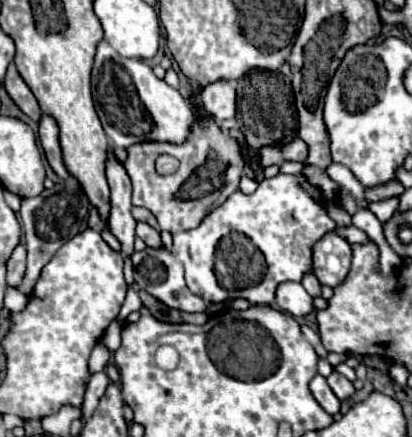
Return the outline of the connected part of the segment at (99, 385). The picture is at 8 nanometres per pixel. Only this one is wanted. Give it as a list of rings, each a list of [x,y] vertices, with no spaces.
[[[95,372],[89,380],[89,386],[87,386],[87,392],[85,392],[85,402],[83,402],[83,418],[87,420],[93,410],[97,408],[99,404],[99,398],[105,394],[105,388],[109,386],[109,378],[105,372]]]

